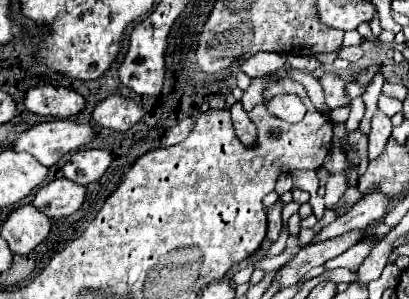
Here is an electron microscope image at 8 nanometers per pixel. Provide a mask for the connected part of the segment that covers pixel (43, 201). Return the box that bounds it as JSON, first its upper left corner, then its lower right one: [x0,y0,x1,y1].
[32,178,86,218]

